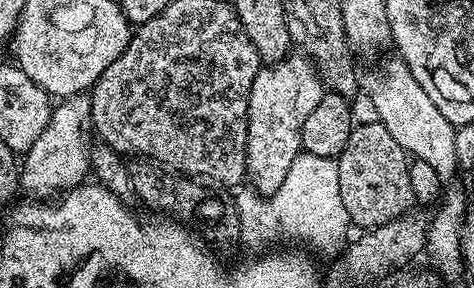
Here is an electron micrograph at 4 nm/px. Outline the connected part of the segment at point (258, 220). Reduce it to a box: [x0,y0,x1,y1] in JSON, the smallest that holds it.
[233,152,352,258]

